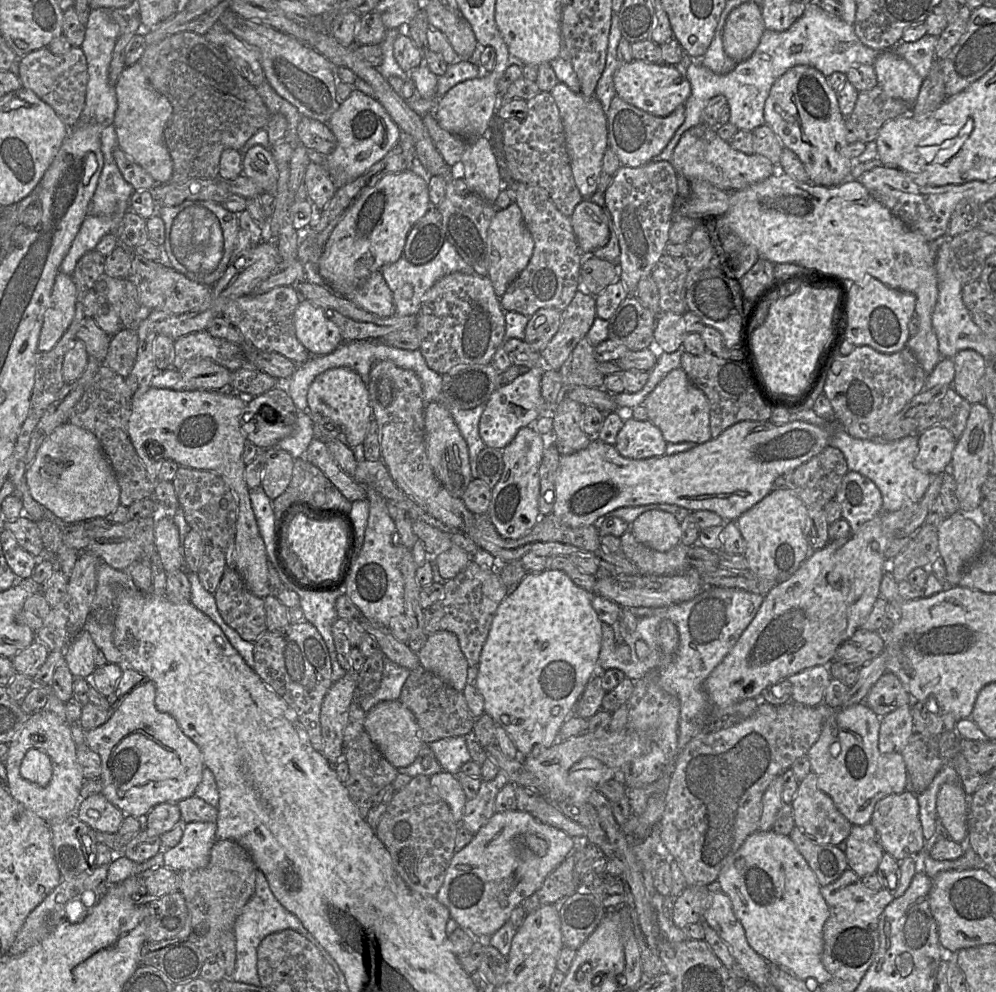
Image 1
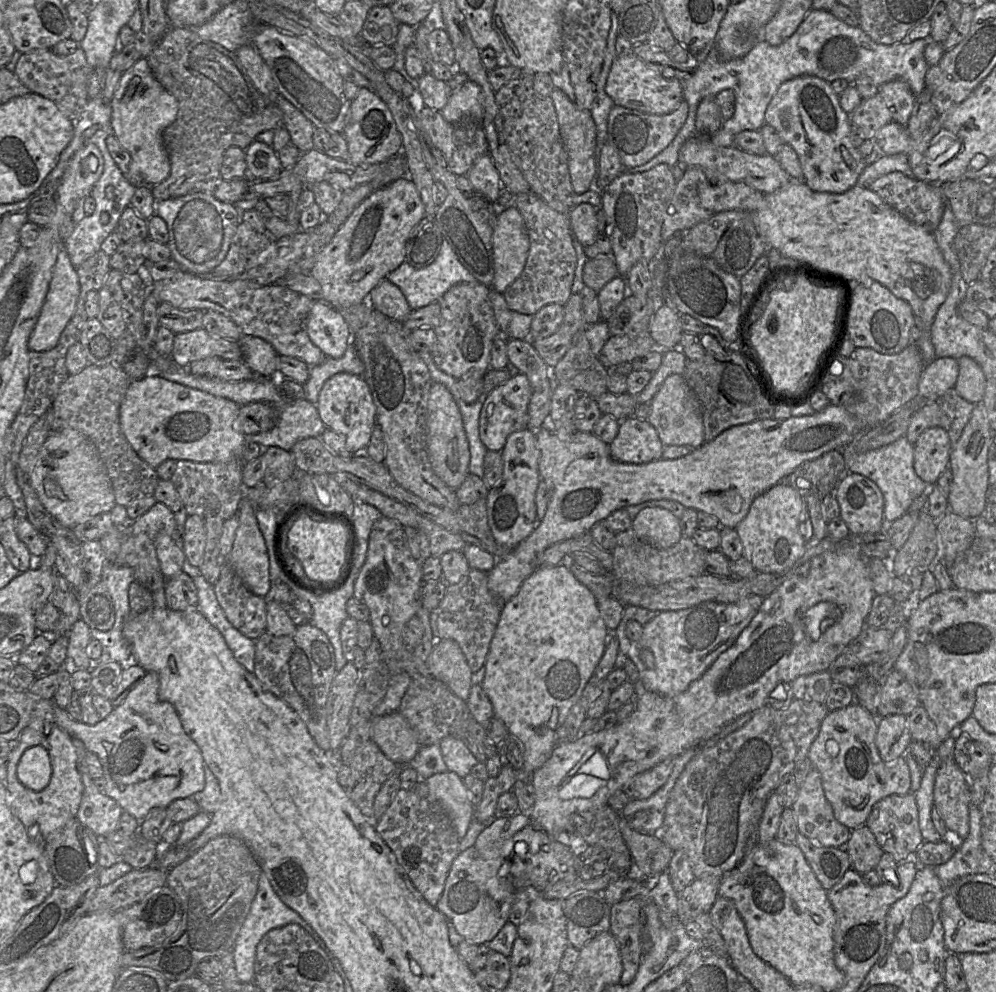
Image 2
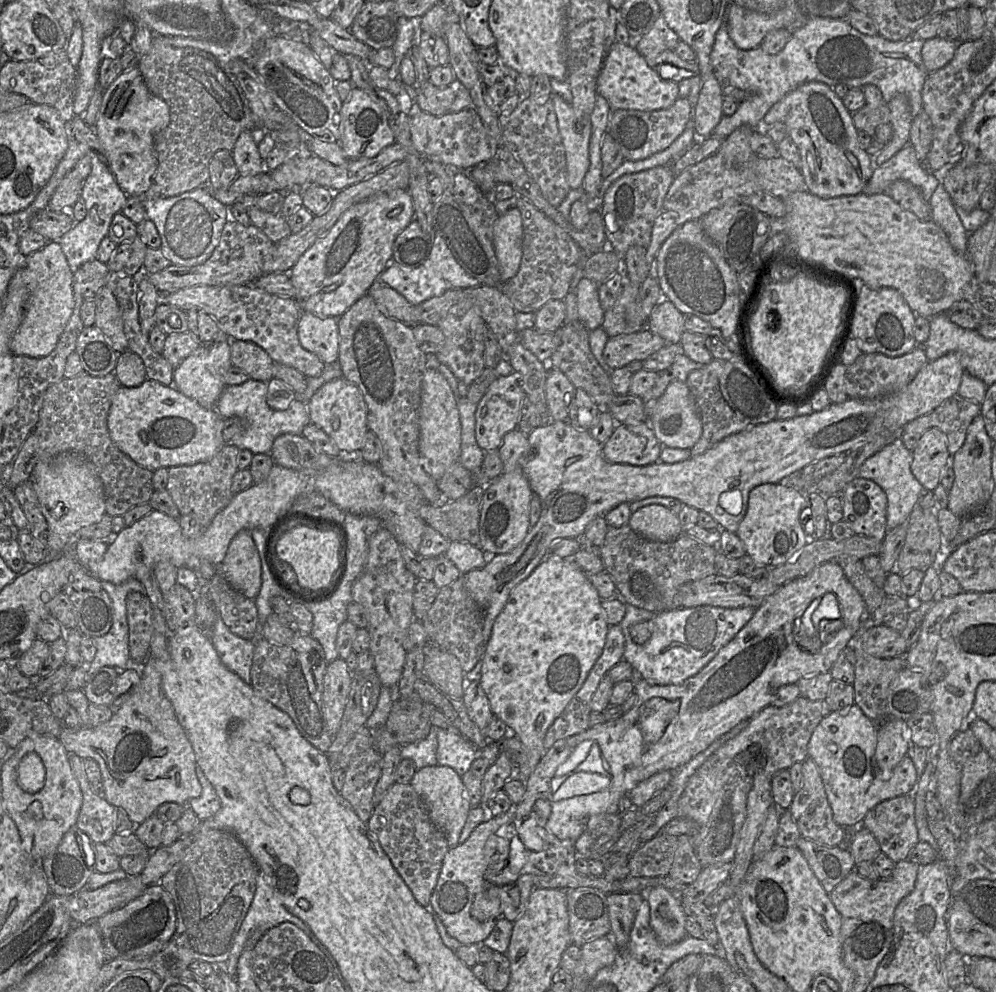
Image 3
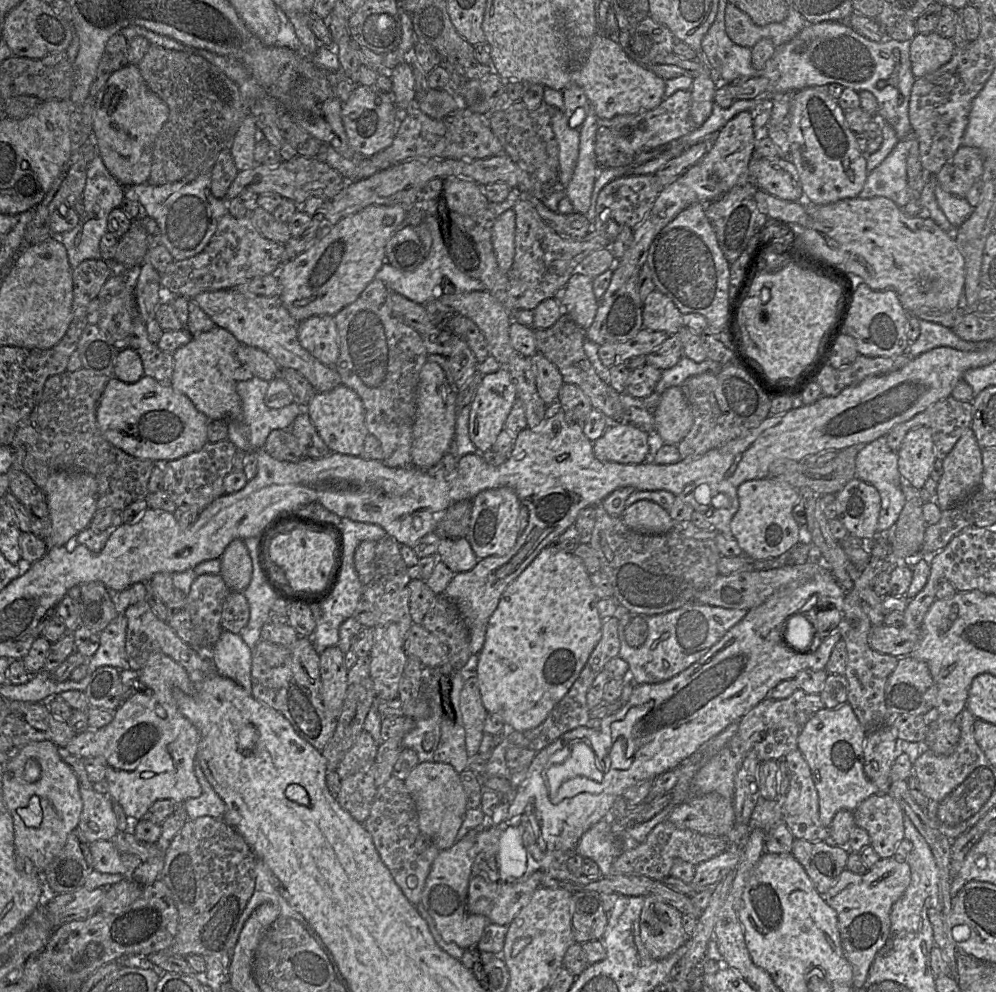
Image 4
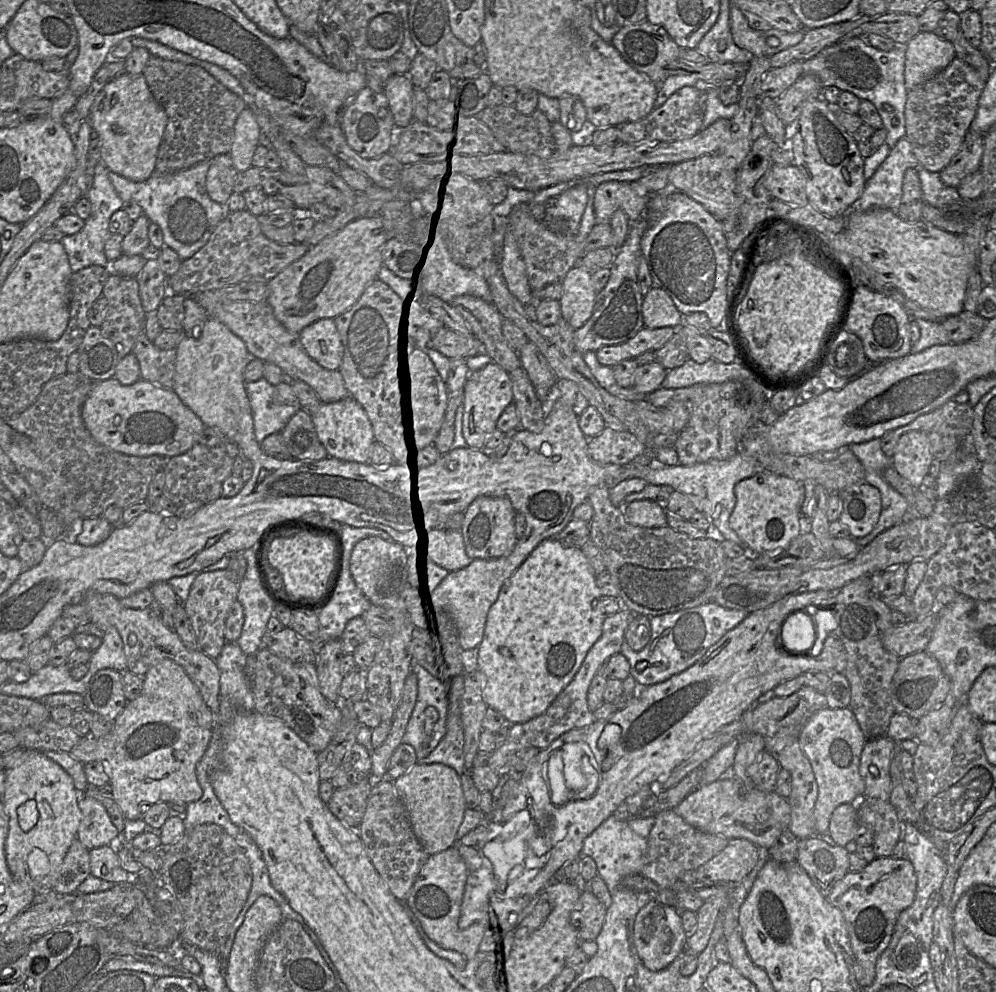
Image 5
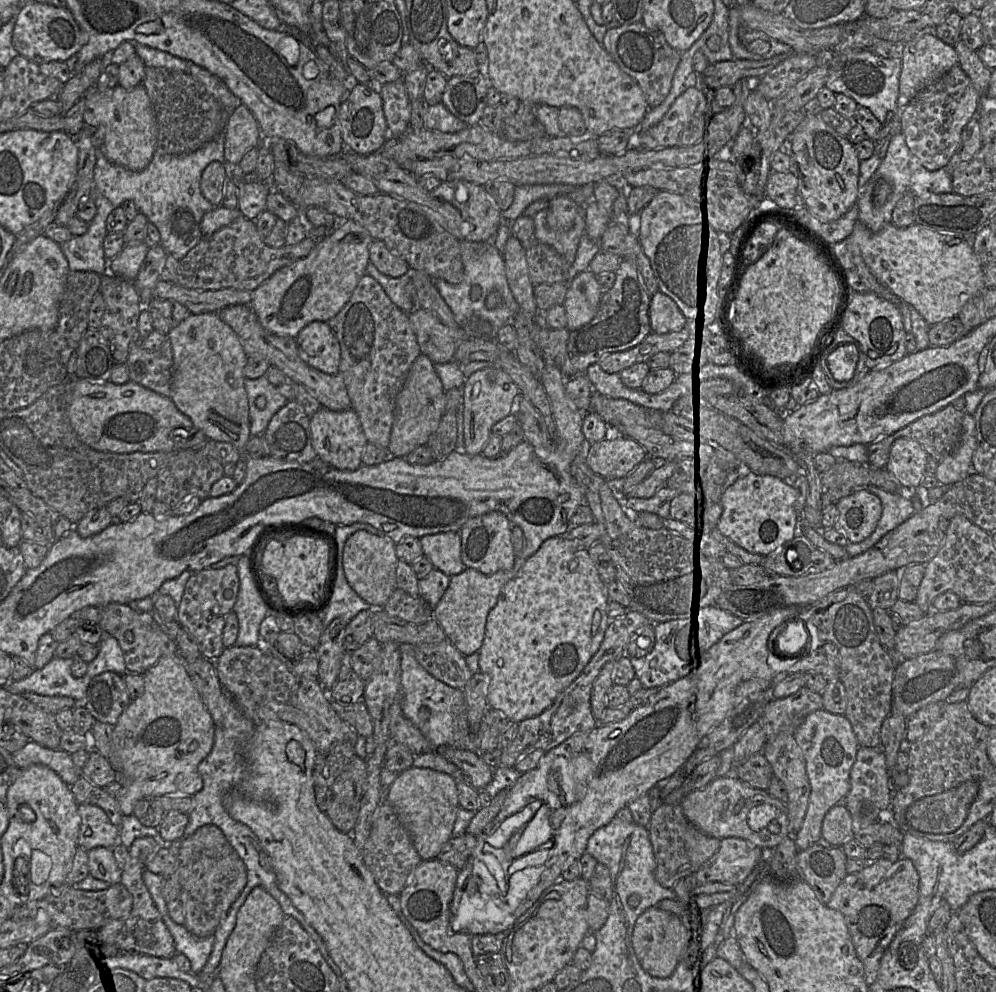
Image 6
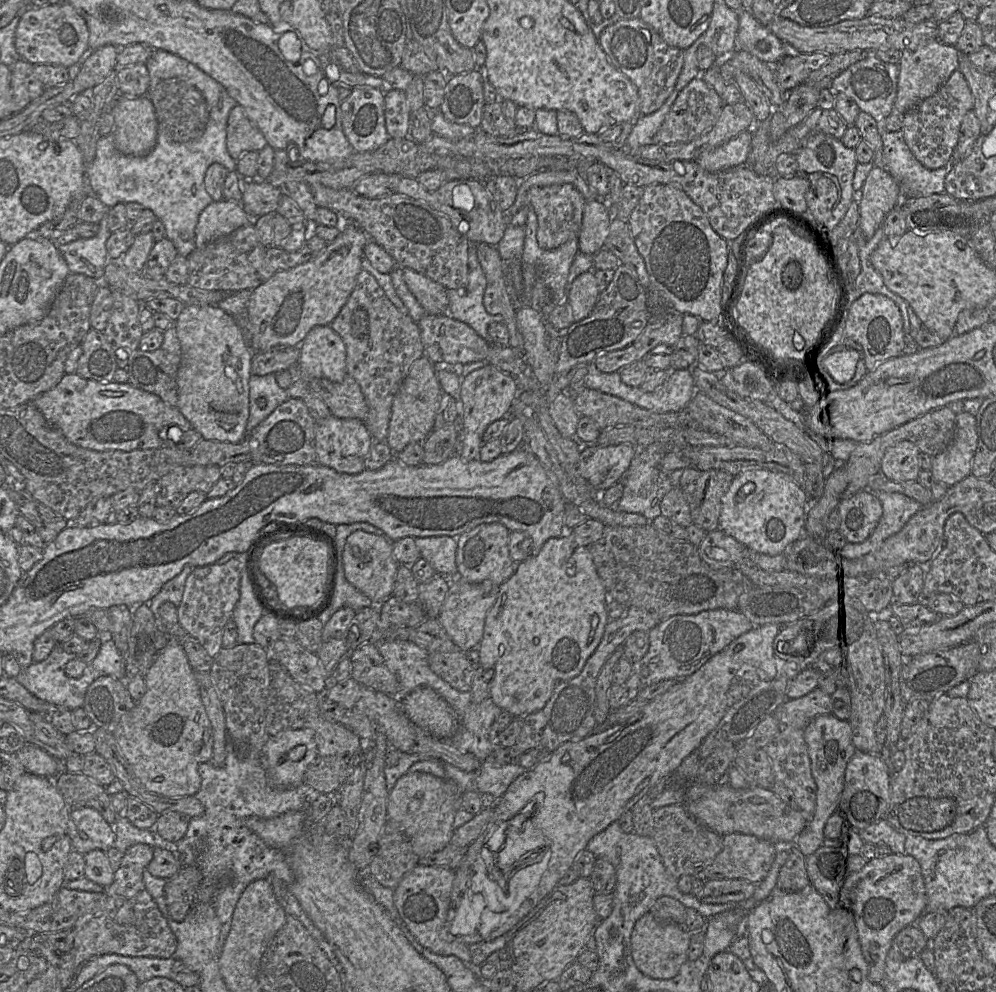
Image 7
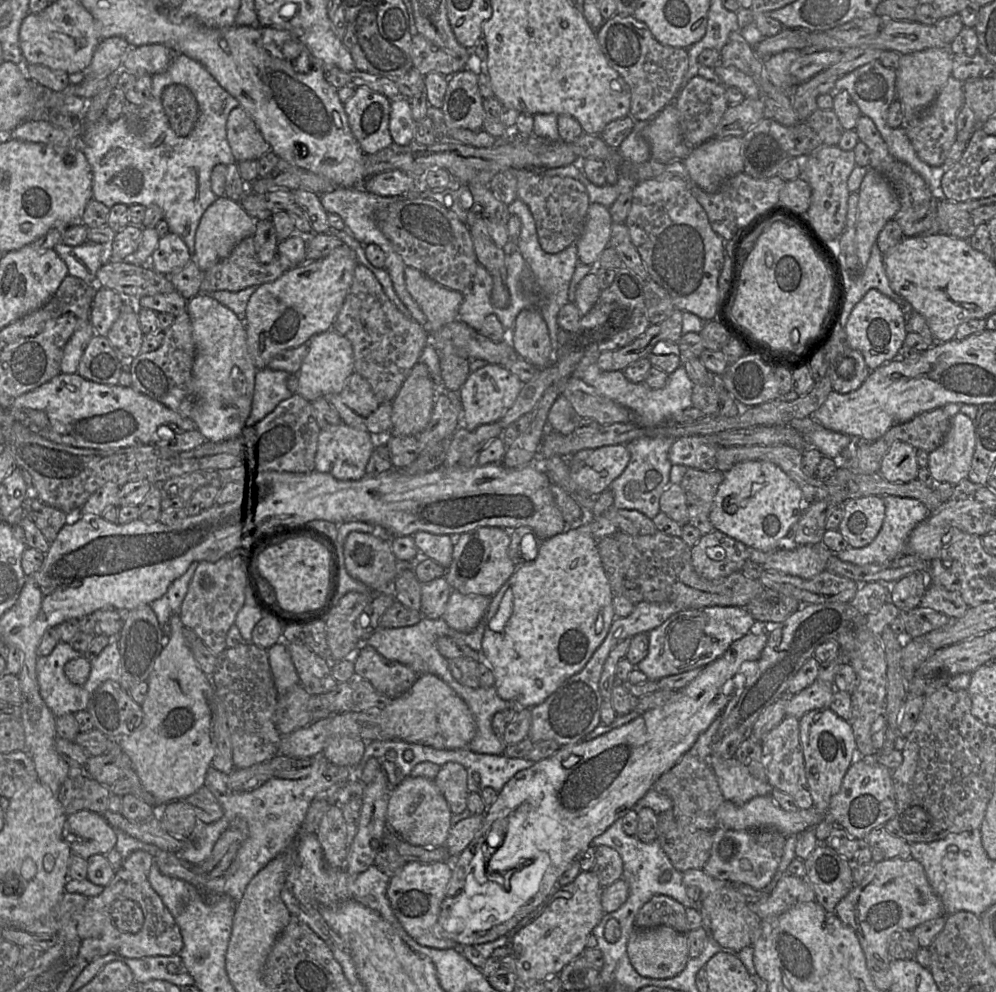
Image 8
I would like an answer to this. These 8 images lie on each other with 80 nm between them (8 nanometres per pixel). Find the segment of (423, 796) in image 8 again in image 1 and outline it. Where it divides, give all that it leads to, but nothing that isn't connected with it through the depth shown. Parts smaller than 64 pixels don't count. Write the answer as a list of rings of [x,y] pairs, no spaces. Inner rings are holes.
[[[442,771],[430,776],[430,782],[438,795],[449,806],[454,820],[460,824],[468,799],[459,778],[449,772]]]

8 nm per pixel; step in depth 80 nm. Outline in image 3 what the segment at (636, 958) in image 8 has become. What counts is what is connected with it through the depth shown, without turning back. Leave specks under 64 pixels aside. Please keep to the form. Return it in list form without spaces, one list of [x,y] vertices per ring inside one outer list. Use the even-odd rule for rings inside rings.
[[[664,887],[651,888],[645,894],[650,906],[650,926],[664,945],[675,944],[687,936],[687,920],[680,901]]]

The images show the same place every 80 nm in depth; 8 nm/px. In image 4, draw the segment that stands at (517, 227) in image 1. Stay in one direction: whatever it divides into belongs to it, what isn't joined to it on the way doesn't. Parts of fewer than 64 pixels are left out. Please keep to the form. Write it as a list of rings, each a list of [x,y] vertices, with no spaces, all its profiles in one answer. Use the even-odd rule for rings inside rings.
[[[513,209],[498,216],[493,228],[492,243],[498,265],[508,273],[515,258],[515,225],[516,215]]]

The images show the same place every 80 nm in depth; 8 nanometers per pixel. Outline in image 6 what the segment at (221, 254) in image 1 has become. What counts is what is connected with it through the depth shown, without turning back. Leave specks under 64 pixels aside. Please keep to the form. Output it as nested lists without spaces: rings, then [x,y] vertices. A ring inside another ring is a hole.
[[[224,133],[207,143],[197,151],[186,156],[161,155],[154,153],[150,164],[142,171],[132,171],[110,162],[103,153],[103,147],[97,152],[94,169],[95,192],[107,198],[114,207],[120,207],[127,201],[133,201],[150,223],[155,224],[161,233],[161,246],[167,254],[178,260],[183,259],[203,238],[201,222],[203,216],[214,206],[203,195],[201,177],[209,164],[214,161],[224,163],[233,173],[238,172],[224,156]]]

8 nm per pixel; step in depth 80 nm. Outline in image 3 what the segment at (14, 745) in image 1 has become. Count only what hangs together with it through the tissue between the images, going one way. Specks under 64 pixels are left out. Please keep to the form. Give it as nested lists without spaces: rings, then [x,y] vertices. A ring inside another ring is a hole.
[[[46,735],[27,737],[15,749],[12,749],[8,757],[3,760],[1,779],[1,795],[4,806],[18,828],[23,848],[35,859],[45,858],[58,847],[64,834],[76,824],[83,803],[79,783],[71,769],[70,754],[58,737]],[[30,752],[36,752],[41,757],[46,770],[44,787],[36,793],[29,793],[23,790],[19,784],[19,764],[23,757]]]

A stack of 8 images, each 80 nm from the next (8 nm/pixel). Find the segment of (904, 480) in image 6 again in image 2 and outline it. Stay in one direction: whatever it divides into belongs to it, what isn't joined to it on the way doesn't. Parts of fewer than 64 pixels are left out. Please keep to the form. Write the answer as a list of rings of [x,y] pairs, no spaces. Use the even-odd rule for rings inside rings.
[[[940,427],[925,430],[914,444],[914,470],[930,487],[949,468],[951,441],[947,431]]]

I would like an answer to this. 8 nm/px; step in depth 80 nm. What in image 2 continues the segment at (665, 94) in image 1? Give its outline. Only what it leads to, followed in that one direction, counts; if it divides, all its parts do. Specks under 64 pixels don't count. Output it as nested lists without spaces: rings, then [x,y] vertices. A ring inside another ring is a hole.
[[[631,53],[615,57],[606,81],[605,92],[614,105],[646,114],[664,115],[675,110],[683,100],[682,81],[676,77],[665,78],[657,66],[648,64]]]

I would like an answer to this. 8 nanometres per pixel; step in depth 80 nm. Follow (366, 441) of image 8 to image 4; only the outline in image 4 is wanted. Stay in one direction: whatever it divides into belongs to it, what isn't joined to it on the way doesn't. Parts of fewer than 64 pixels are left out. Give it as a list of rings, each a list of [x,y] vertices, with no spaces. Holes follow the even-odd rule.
[[[341,384],[328,392],[316,392],[304,411],[331,453],[361,456],[369,433],[362,400],[355,391]]]

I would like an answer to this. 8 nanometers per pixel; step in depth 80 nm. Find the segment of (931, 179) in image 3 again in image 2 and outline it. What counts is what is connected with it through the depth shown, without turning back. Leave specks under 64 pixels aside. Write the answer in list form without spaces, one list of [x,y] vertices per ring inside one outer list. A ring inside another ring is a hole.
[[[898,153],[884,155],[872,164],[866,165],[856,185],[862,188],[869,188],[876,179],[895,171],[901,172],[907,177],[914,178],[908,157],[903,153]]]

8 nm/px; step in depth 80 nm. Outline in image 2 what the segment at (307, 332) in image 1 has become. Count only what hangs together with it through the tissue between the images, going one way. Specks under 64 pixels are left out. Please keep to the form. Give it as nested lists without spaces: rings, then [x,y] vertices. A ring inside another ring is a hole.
[[[315,300],[311,304],[305,318],[305,331],[310,341],[323,353],[324,359],[340,358],[351,341],[351,331],[340,311],[320,300]]]

